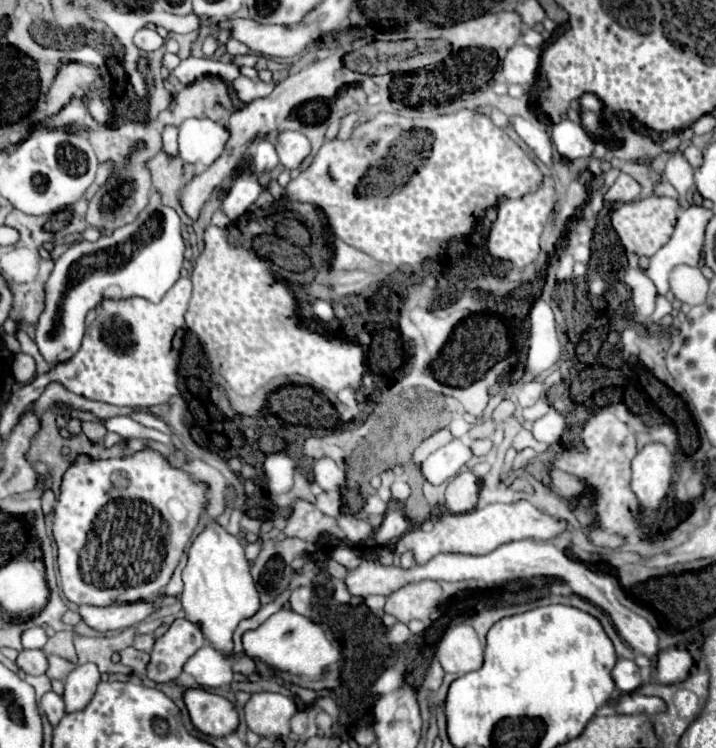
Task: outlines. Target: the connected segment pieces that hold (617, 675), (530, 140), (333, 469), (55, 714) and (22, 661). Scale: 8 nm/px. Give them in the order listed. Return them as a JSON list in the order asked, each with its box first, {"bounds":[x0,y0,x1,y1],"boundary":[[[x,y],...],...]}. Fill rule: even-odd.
[{"bounds":[612,659,642,693],"boundary":[[[618,659],[616,661],[616,667],[612,669],[612,677],[614,677],[614,683],[616,687],[622,691],[622,693],[632,693],[636,691],[640,685],[642,685],[642,677],[640,677],[640,669],[634,661],[630,659]]]},{"bounds":[512,117,552,167],"boundary":[[[512,117],[512,125],[516,133],[522,137],[522,141],[534,151],[534,155],[546,165],[552,167],[552,141],[550,135],[536,123],[530,123],[522,117]]]},{"bounds":[314,457,344,491],"boundary":[[[322,457],[314,461],[314,479],[324,491],[334,491],[344,483],[344,469],[340,469],[332,459]]]},{"bounds":[40,691,66,727],"boundary":[[[48,691],[48,693],[42,697],[40,707],[42,707],[42,711],[46,713],[46,717],[48,717],[48,721],[50,721],[52,727],[56,727],[56,725],[60,723],[60,719],[66,715],[64,701],[62,701],[62,697],[56,695],[54,691]]]},{"bounds":[16,651,46,675],"boundary":[[[20,651],[16,657],[18,669],[30,675],[42,675],[46,671],[46,653],[44,651]]]}]

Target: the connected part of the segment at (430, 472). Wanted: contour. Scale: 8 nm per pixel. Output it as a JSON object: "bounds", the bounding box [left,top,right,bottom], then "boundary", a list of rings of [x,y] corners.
{"bounds":[422,439,474,485],"boundary":[[[452,439],[428,455],[428,459],[422,463],[422,475],[430,483],[440,485],[458,475],[460,469],[472,459],[472,455],[474,453],[466,441]]]}

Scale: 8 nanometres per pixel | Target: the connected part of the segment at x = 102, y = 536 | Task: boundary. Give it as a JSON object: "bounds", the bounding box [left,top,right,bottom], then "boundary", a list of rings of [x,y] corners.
{"bounds":[54,451,206,607],"boundary":[[[138,451],[134,455],[122,457],[122,459],[106,459],[106,461],[92,461],[88,455],[80,455],[76,463],[66,471],[62,481],[62,493],[54,507],[54,539],[58,545],[58,565],[60,565],[60,579],[62,579],[62,591],[74,605],[96,605],[96,607],[108,607],[112,603],[134,603],[134,601],[154,601],[162,595],[166,583],[172,577],[172,571],[176,569],[184,547],[192,539],[192,533],[198,525],[200,513],[206,509],[206,485],[194,483],[182,469],[174,469],[168,465],[166,457],[156,451]]]}

